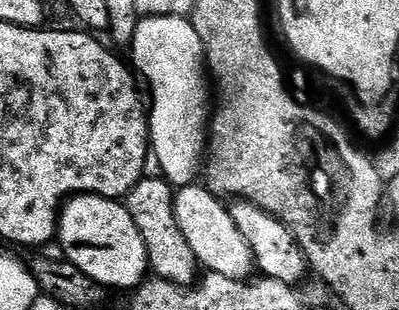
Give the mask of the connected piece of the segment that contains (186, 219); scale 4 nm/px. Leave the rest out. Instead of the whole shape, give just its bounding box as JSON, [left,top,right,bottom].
[174,185,256,280]

